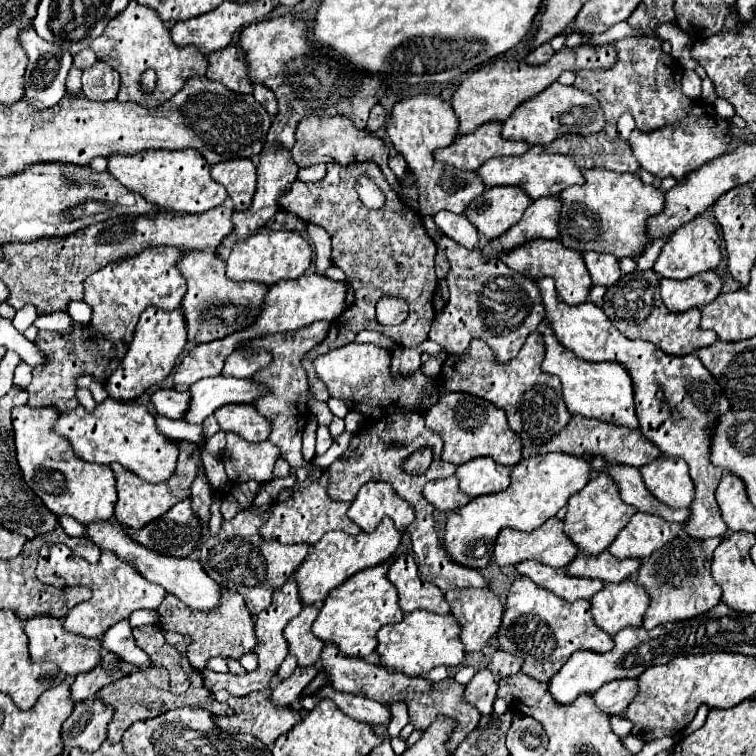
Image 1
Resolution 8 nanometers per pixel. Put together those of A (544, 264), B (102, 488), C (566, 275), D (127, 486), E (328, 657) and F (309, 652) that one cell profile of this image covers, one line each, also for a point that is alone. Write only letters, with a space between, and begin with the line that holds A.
A C
B
D
E
F

